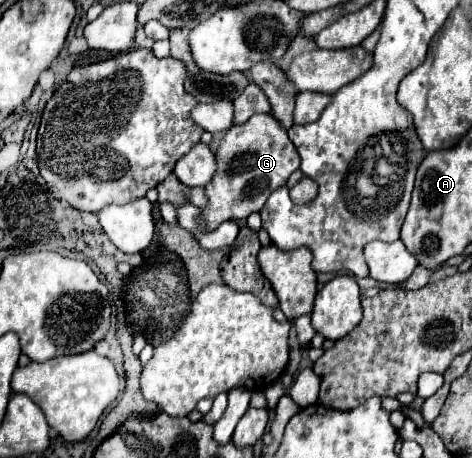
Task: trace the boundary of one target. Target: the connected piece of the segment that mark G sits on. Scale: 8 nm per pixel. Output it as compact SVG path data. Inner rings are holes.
M256 114L244 124L232 126L216 150L218 170L206 186L208 206L202 208L202 220L216 228L224 220L248 218L252 212L262 210L268 196L286 184L288 176L298 170L300 156L290 142L284 126L272 114Z

